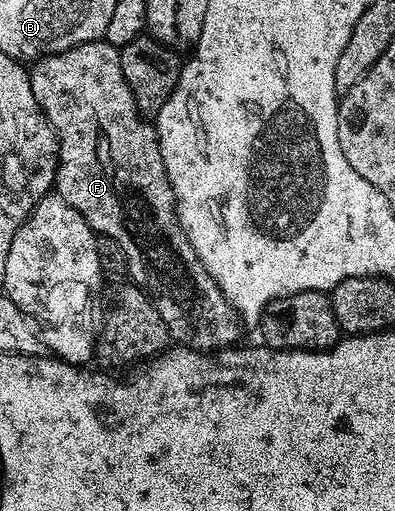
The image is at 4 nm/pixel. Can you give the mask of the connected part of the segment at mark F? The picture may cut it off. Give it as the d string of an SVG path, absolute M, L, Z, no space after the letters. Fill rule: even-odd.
M106 39L87 41L84 45L76 45L73 49L66 49L60 53L51 53L48 57L41 57L30 66L33 99L37 99L41 111L47 117L47 122L55 128L55 135L59 138L59 165L55 169L54 192L58 193L61 199L65 199L65 203L69 203L69 207L73 207L73 211L77 211L82 215L89 223L89 227L94 229L100 238L108 237L123 252L123 257L127 260L127 269L131 272L129 274L130 280L148 293L151 297L151 302L157 307L161 319L165 319L165 327L168 334L174 340L176 337L179 340L176 342L180 346L200 351L218 351L234 346L238 342L235 340L239 337L239 329L241 330L239 312L225 299L221 287L217 287L217 283L211 278L209 271L205 271L197 251L193 251L193 247L181 227L179 212L175 209L173 187L169 183L169 175L165 171L165 163L161 159L159 136L154 124L145 119L143 114L139 112L137 103L133 99L133 91L129 91L129 83L125 83L125 75L121 71L119 50L120 46L111 45Z

